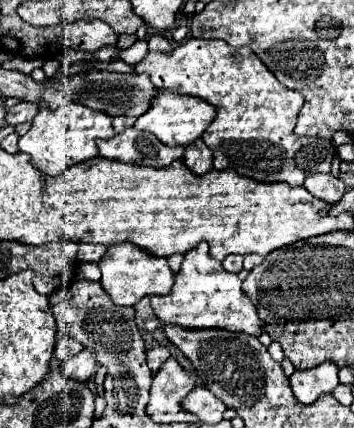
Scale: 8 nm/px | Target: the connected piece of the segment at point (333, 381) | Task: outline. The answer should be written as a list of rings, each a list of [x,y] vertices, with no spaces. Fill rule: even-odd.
[[[332,361],[320,363],[320,367],[312,367],[306,371],[296,371],[290,377],[290,387],[294,397],[300,403],[314,403],[320,395],[332,393],[338,385],[338,367]]]

